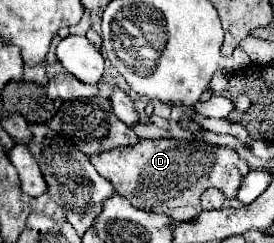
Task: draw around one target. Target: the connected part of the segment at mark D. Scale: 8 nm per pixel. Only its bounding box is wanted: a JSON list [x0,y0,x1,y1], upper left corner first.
[90,139,252,221]

